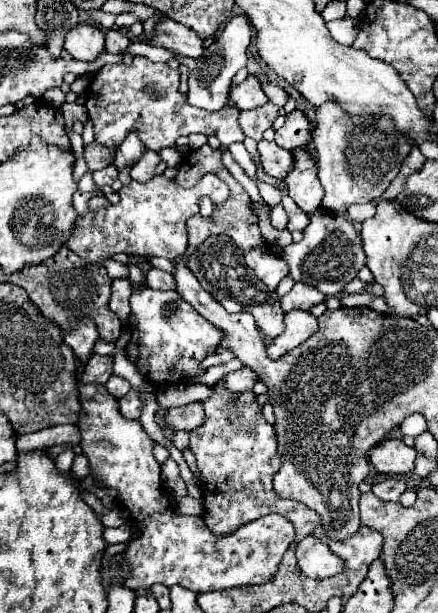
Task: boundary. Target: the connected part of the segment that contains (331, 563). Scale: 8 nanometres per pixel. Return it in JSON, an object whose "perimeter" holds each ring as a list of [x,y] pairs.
{"perimeter":[[[305,536],[297,544],[297,564],[303,574],[317,580],[345,572],[345,560],[331,552],[331,548],[317,536]]]}

